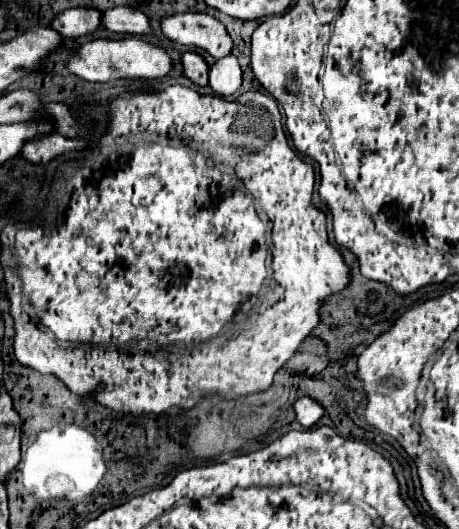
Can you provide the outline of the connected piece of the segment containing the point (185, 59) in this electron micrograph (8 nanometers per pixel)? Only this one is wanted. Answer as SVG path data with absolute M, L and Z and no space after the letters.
M187 51L183 53L181 57L181 65L183 65L183 75L187 79L191 79L195 85L207 85L207 73L209 73L209 67L207 63L203 61L201 55L193 53L193 51Z

